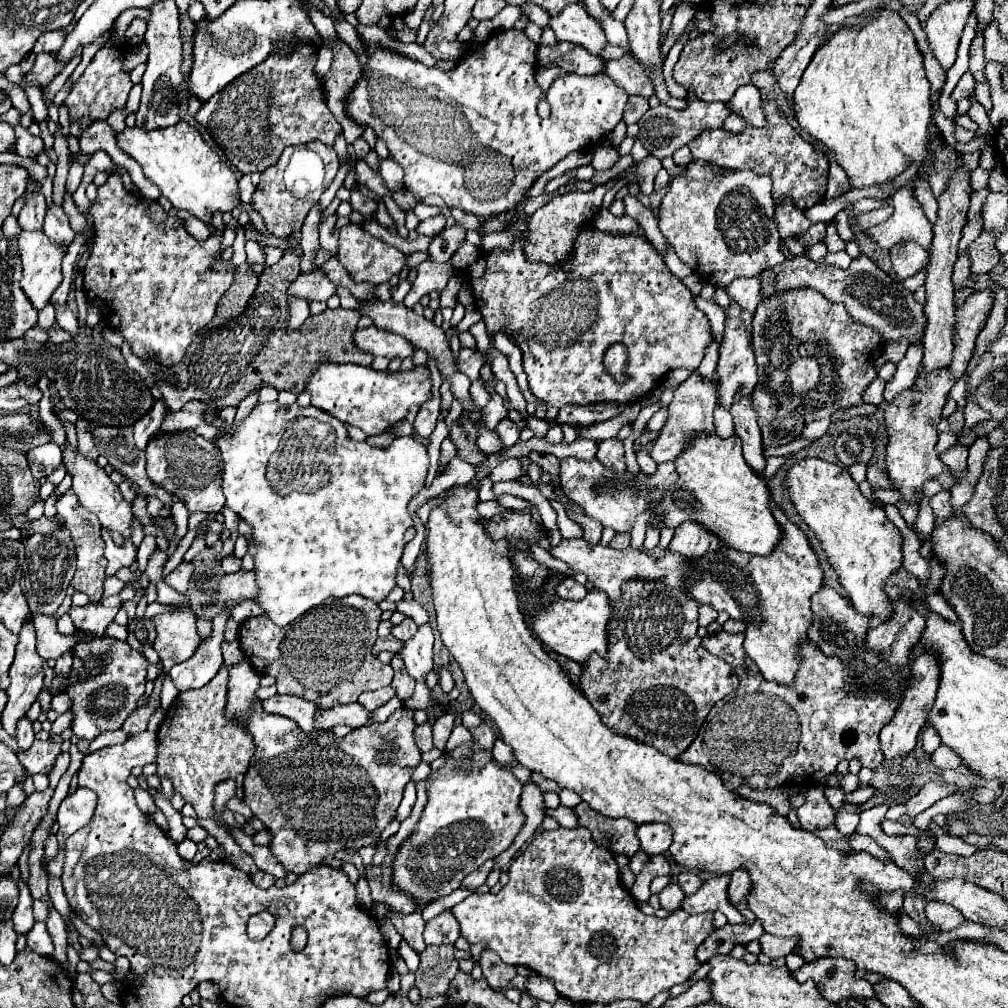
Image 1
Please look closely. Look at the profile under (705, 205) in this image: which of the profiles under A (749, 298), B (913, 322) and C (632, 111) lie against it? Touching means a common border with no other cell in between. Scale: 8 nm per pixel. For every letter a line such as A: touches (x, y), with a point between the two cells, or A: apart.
A: touches (739, 277)
B: touches (771, 267)
C: apart

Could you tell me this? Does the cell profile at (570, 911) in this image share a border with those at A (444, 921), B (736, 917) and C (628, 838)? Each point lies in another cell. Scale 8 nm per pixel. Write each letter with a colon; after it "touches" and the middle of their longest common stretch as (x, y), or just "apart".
A: touches (457, 921)
B: touches (696, 913)
C: touches (594, 842)

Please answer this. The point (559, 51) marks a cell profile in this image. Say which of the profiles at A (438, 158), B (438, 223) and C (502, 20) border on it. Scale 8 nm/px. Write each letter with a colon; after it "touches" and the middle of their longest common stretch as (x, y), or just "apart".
A: touches (584, 74)
B: apart
C: apart

